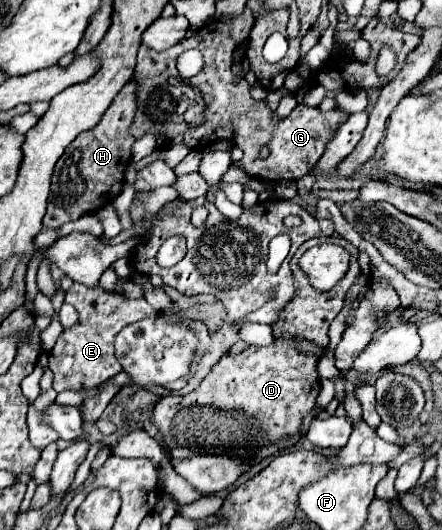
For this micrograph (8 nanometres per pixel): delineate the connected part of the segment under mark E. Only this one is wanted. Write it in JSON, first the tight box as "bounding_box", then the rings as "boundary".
{"bounding_box":[48,283,158,393],"boundary":[[[72,283],[72,287],[66,291],[64,303],[74,305],[78,313],[76,325],[70,329],[64,329],[58,337],[56,345],[52,347],[48,361],[50,369],[54,373],[52,387],[60,393],[66,389],[72,391],[90,391],[110,379],[112,375],[122,371],[122,365],[114,357],[114,337],[118,331],[122,331],[128,323],[136,323],[142,319],[148,319],[150,315],[158,315],[146,299],[128,299],[124,295],[112,295],[104,289],[96,287],[84,287],[80,283]]]}

